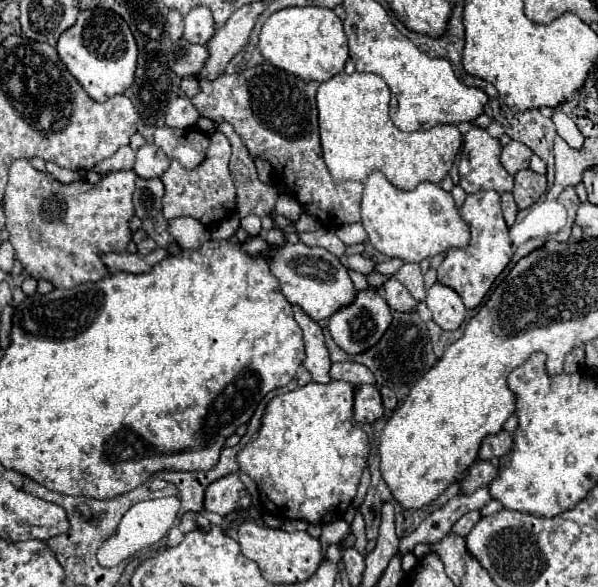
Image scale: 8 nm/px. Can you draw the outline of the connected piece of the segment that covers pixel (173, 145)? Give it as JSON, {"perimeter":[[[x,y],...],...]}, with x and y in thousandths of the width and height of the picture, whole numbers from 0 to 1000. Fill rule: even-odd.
{"perimeter":[[[268,216],[258,227],[258,247],[264,247],[284,271],[298,271],[311,288],[324,288],[338,274],[351,247],[351,233],[321,216],[318,220]]]}

